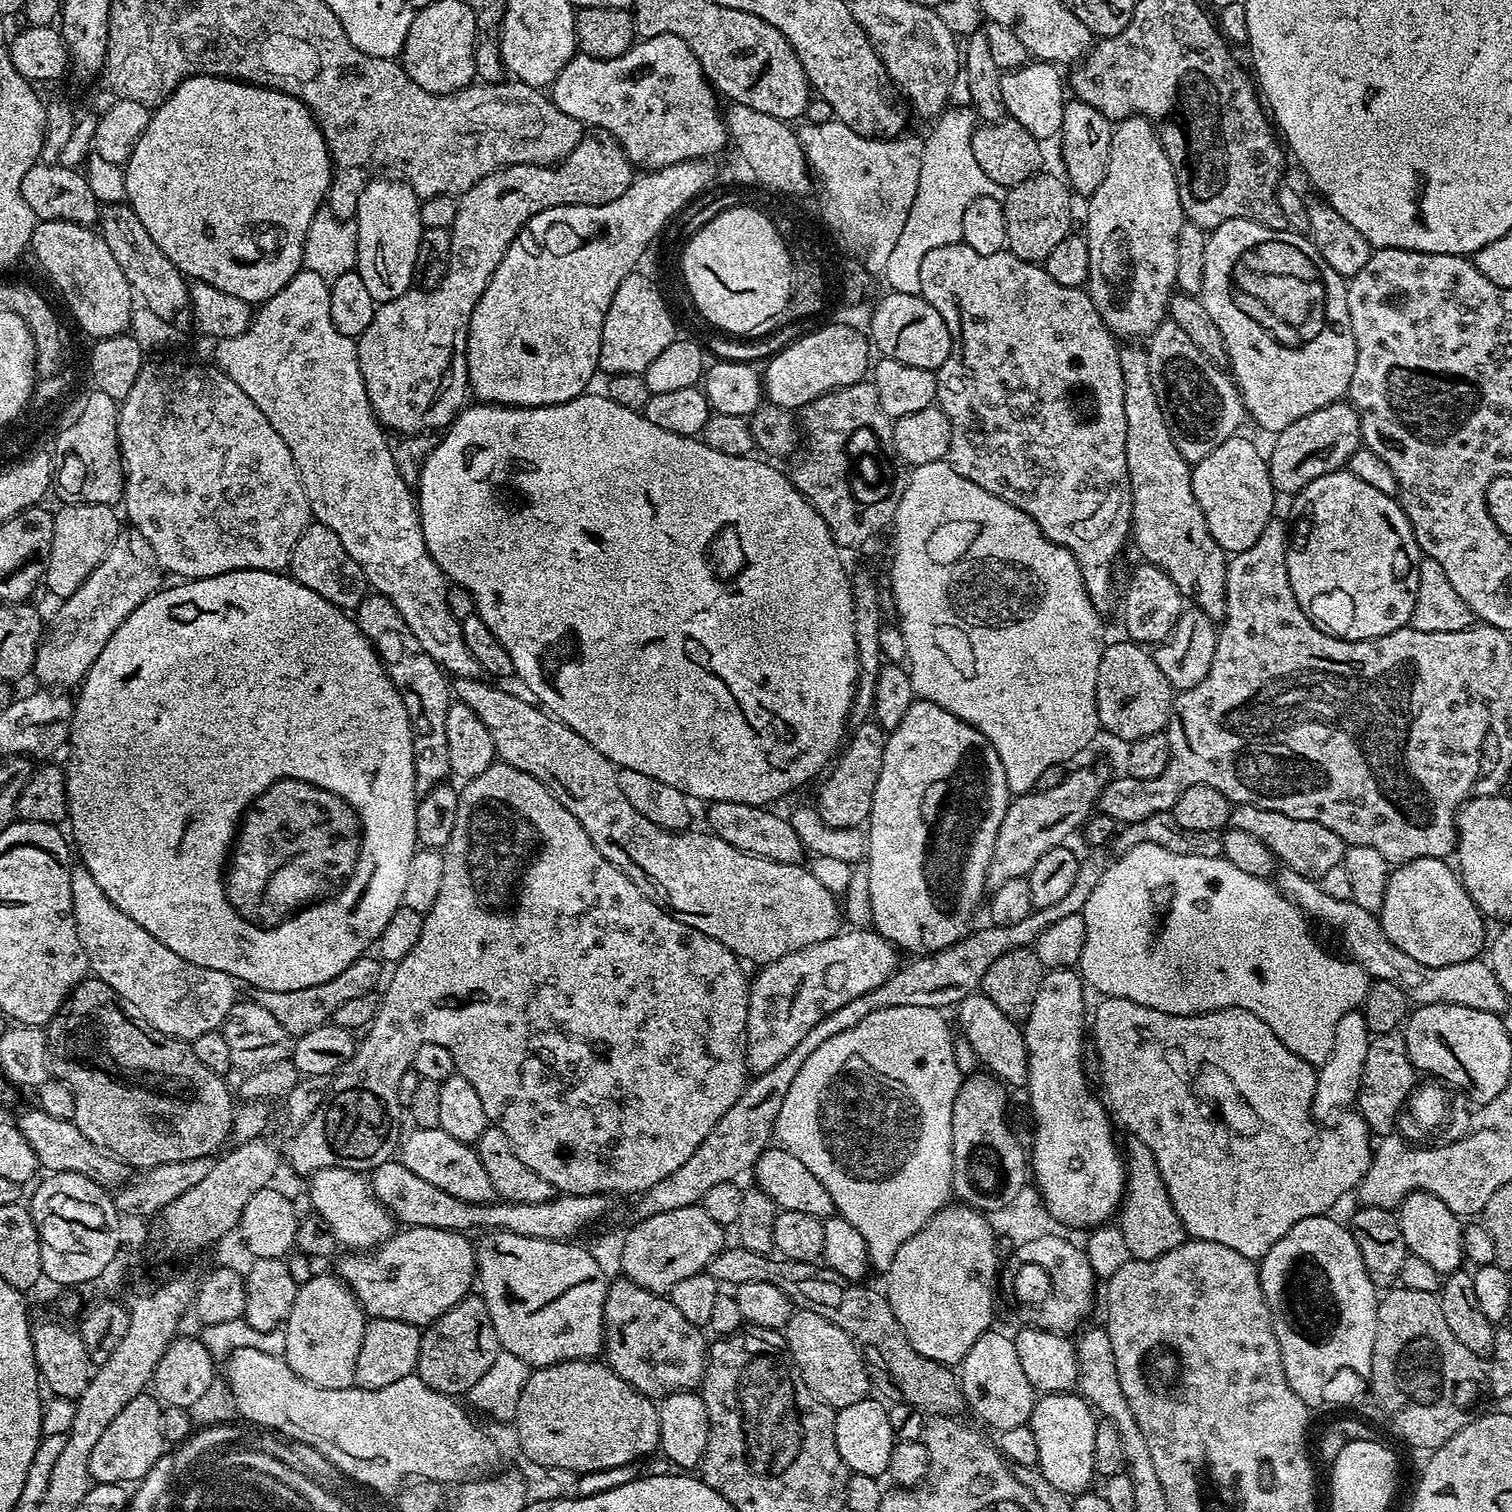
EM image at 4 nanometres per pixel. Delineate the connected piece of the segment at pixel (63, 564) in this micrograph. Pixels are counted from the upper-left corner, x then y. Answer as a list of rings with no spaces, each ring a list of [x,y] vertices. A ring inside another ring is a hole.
[[[64,504],[55,509],[52,521],[54,522],[54,538],[50,546],[48,568],[44,572],[43,583],[57,598],[74,594],[86,578],[102,562],[113,544],[121,539],[121,517],[116,517],[117,509],[110,504]]]

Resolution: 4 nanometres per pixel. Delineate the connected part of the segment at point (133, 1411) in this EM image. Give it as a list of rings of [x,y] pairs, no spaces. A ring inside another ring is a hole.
[[[142,1394],[134,1398],[127,1406],[122,1406],[122,1411],[110,1426],[98,1438],[94,1445],[94,1454],[90,1454],[90,1474],[93,1481],[98,1484],[123,1484],[131,1485],[139,1482],[160,1456],[165,1455],[166,1441],[162,1434],[162,1414],[164,1408],[161,1401],[152,1394]]]

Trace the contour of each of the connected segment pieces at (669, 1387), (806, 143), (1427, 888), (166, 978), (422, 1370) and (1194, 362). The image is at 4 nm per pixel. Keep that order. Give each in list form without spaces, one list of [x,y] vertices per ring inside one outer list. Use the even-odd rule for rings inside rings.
[[[627,1278],[613,1279],[608,1285],[608,1297],[604,1303],[604,1346],[603,1351],[608,1352],[606,1363],[614,1369],[620,1377],[634,1390],[644,1396],[663,1398],[675,1392],[687,1392],[695,1389],[704,1379],[704,1366],[708,1358],[704,1332],[690,1322],[678,1311],[678,1306],[664,1294],[648,1292],[638,1286],[633,1280]]]
[[[835,118],[801,123],[798,135],[808,165],[815,179],[816,176],[820,179],[822,192],[832,192],[836,212],[844,216],[844,224],[848,224],[848,228],[860,236],[860,244],[868,248],[868,268],[878,268],[883,272],[894,245],[902,235],[902,226],[906,226],[906,218],[910,218],[914,194],[918,194],[923,139],[909,134],[899,138],[860,136]]]
[[[1418,858],[1393,867],[1388,874],[1386,898],[1380,907],[1378,919],[1386,938],[1390,938],[1390,942],[1394,942],[1402,954],[1410,954],[1410,958],[1422,962],[1422,966],[1454,966],[1454,962],[1470,962],[1477,959],[1486,948],[1486,917],[1480,913],[1464,889],[1457,869],[1447,859]]]
[[[83,866],[73,867],[70,878],[70,894],[74,898],[74,918],[78,926],[78,938],[88,955],[88,963],[95,979],[106,982],[115,992],[122,994],[128,1004],[134,1005],[138,1011],[154,1026],[154,1030],[162,1030],[162,1034],[173,1036],[175,1040],[191,1041],[198,1034],[215,1032],[223,1025],[226,1014],[230,1014],[230,1006],[238,999],[237,981],[227,976],[222,970],[210,970],[202,966],[194,966],[194,962],[186,962],[186,958],[178,958],[170,946],[158,942],[154,934],[150,934],[134,918],[122,914],[106,894],[102,894],[102,886],[94,882],[94,878]]]
[[[469,1294],[421,1331],[415,1375],[420,1376],[430,1390],[460,1398],[463,1392],[464,1395],[471,1393],[474,1382],[494,1366],[494,1358],[498,1358],[501,1351],[486,1302],[478,1294]]]
[[[1170,318],[1158,325],[1146,340],[1148,369],[1150,382],[1154,382],[1154,394],[1158,394],[1158,406],[1162,406],[1162,418],[1166,418],[1166,430],[1170,430],[1170,438],[1174,438],[1174,446],[1178,446],[1178,454],[1186,458],[1188,463],[1196,465],[1206,454],[1218,450],[1222,442],[1241,431],[1240,423],[1246,420],[1244,402],[1240,399],[1240,389],[1236,387],[1231,375],[1223,367],[1217,366],[1190,342],[1190,334],[1181,330]]]

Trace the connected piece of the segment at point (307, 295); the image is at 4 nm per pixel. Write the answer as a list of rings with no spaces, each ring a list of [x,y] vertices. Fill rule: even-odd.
[[[302,270],[294,278],[290,278],[290,282],[286,282],[286,286],[282,286],[282,290],[278,290],[278,294],[274,294],[274,298],[264,301],[255,309],[250,326],[246,331],[234,338],[215,341],[215,367],[219,368],[221,372],[225,372],[238,386],[238,390],[242,390],[242,394],[246,394],[246,398],[250,398],[250,402],[254,402],[254,406],[258,406],[258,410],[262,410],[262,414],[266,414],[266,422],[270,422],[270,426],[274,426],[274,430],[278,430],[278,434],[282,434],[282,442],[286,442],[286,446],[290,446],[290,454],[296,463],[302,486],[306,490],[306,498],[310,502],[313,517],[330,530],[334,530],[334,534],[338,534],[338,542],[342,542],[342,546],[346,546],[346,554],[350,554],[350,558],[354,558],[354,562],[358,562],[369,585],[379,595],[390,598],[390,602],[394,602],[394,606],[400,611],[402,618],[406,618],[406,626],[410,626],[414,638],[418,638],[418,642],[422,642],[422,650],[426,650],[426,654],[430,654],[430,658],[434,658],[434,662],[438,662],[445,673],[451,674],[453,677],[479,677],[481,675],[480,667],[470,654],[470,650],[466,650],[460,621],[456,620],[454,614],[450,614],[448,609],[446,594],[449,585],[446,583],[444,571],[436,565],[434,558],[430,558],[430,554],[426,550],[426,542],[422,538],[422,530],[420,529],[420,513],[417,501],[414,499],[413,489],[402,478],[402,474],[398,474],[398,466],[394,466],[389,437],[380,421],[372,413],[370,398],[366,394],[366,386],[362,378],[362,370],[356,361],[358,358],[356,341],[346,334],[338,334],[338,330],[334,326],[334,318],[330,318],[329,287],[329,281],[324,277],[307,270]]]

